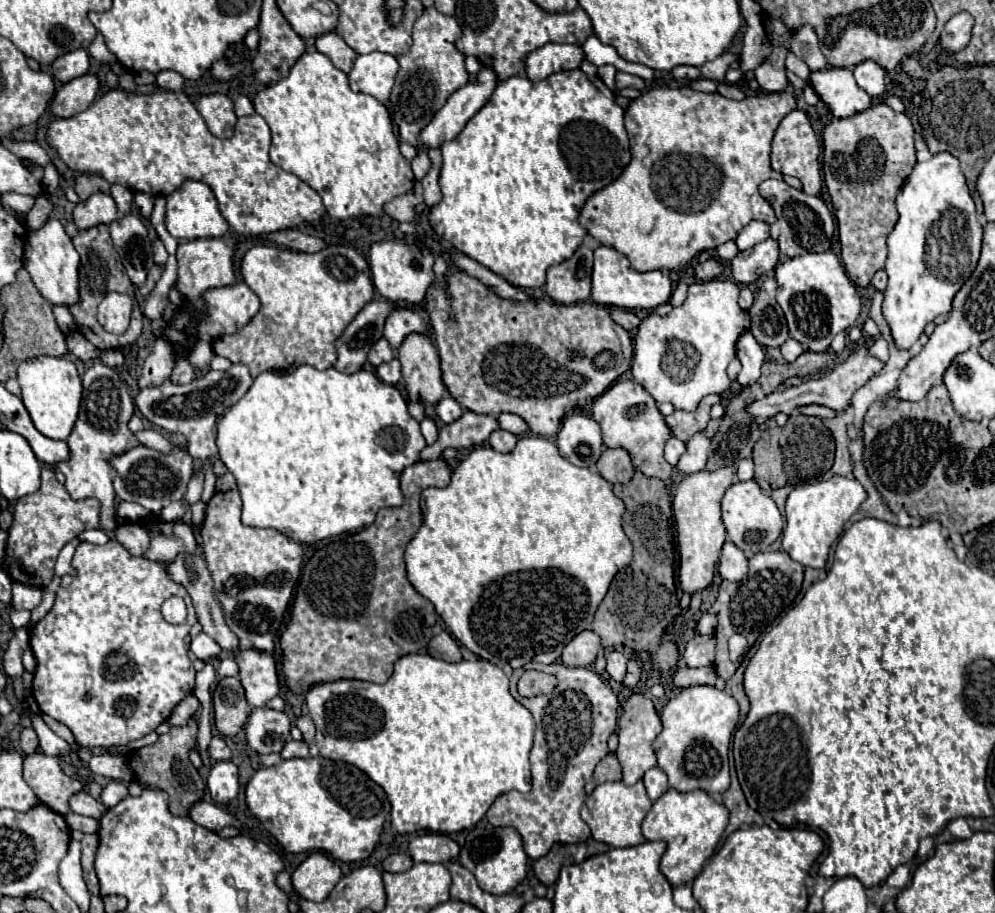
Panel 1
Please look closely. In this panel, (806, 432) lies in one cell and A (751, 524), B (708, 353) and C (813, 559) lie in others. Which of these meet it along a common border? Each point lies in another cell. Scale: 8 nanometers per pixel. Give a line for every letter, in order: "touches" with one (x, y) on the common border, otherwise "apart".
A: touches (770, 497)
B: apart
C: touches (793, 489)

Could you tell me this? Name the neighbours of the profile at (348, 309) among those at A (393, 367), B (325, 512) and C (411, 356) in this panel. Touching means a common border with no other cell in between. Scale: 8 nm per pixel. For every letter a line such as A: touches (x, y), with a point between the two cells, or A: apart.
A: apart
B: touches (294, 370)
C: apart

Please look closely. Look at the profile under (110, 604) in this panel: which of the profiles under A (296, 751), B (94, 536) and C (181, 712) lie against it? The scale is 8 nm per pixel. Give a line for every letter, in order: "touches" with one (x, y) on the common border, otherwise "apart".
A: apart
B: touches (96, 543)
C: touches (178, 703)

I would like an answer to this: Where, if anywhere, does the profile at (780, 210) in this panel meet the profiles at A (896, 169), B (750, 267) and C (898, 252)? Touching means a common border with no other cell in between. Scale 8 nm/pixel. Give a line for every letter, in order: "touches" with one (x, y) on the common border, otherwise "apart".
A: touches (833, 214)
B: touches (777, 245)
C: apart

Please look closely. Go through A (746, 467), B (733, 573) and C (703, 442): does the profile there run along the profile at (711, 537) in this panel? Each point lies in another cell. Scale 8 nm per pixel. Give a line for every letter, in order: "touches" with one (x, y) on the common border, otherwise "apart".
A: touches (735, 472)
B: touches (720, 554)
C: touches (694, 472)

